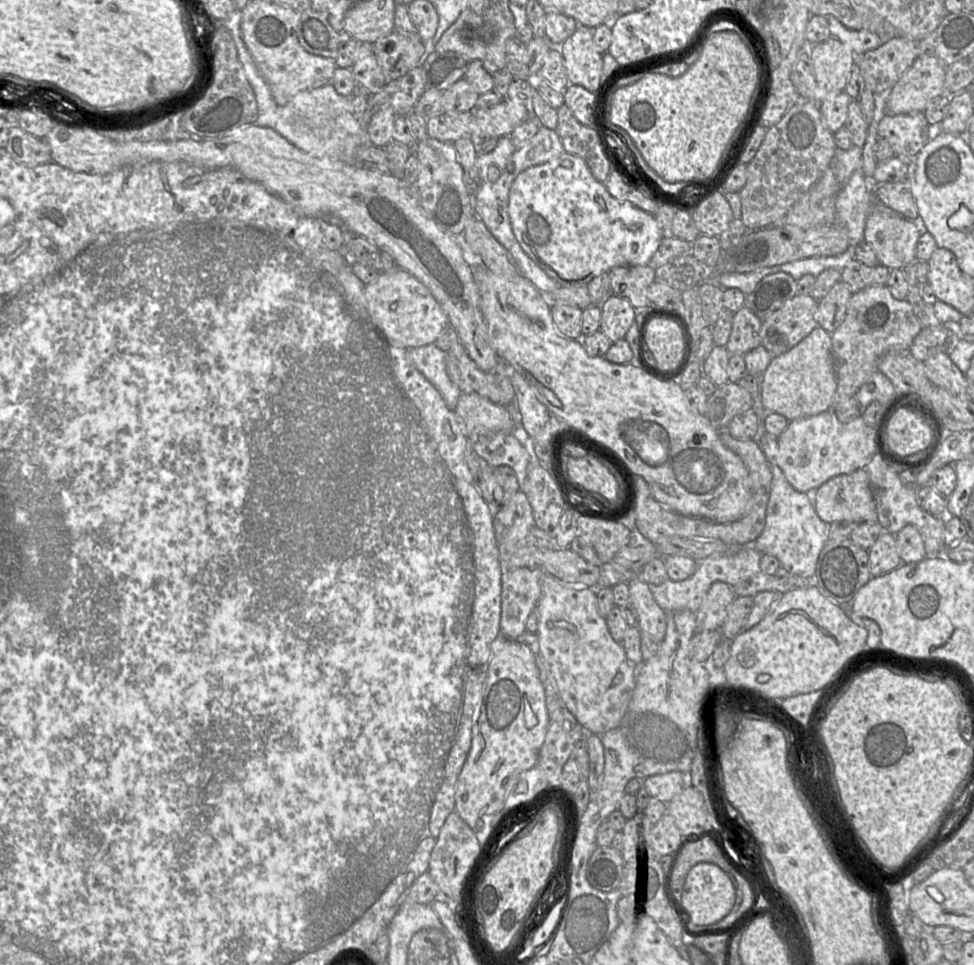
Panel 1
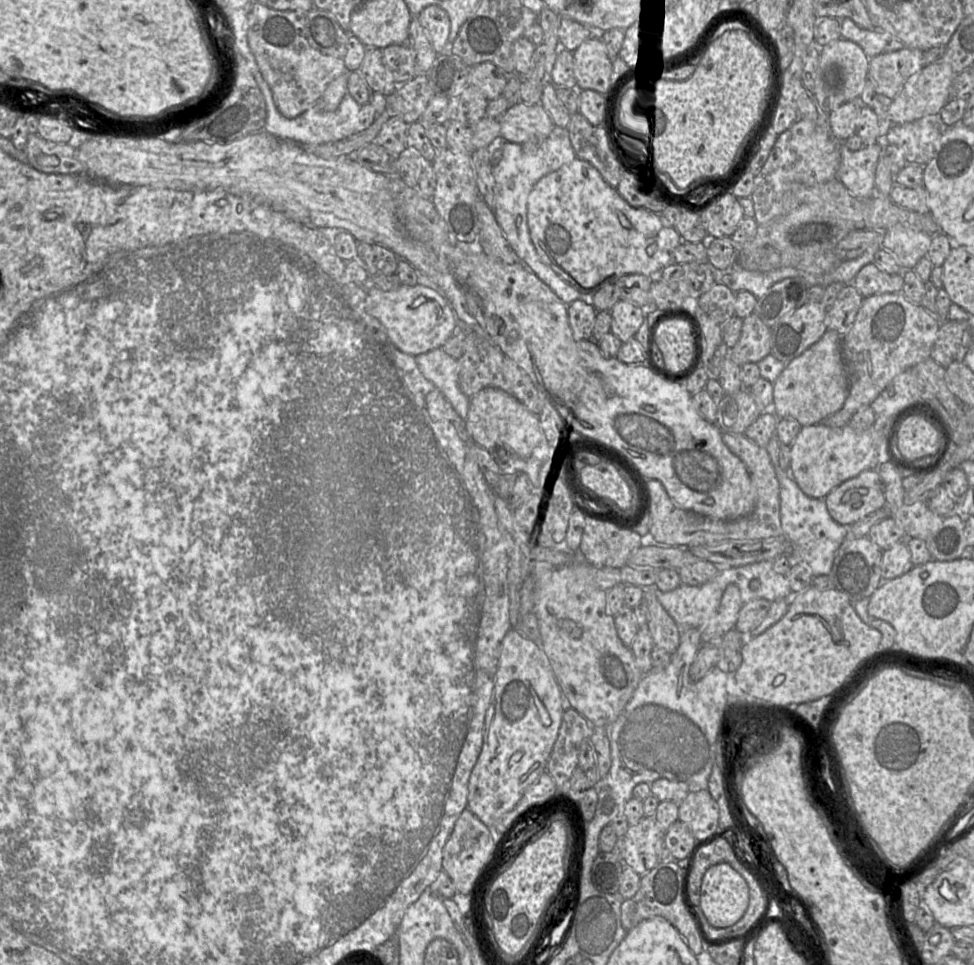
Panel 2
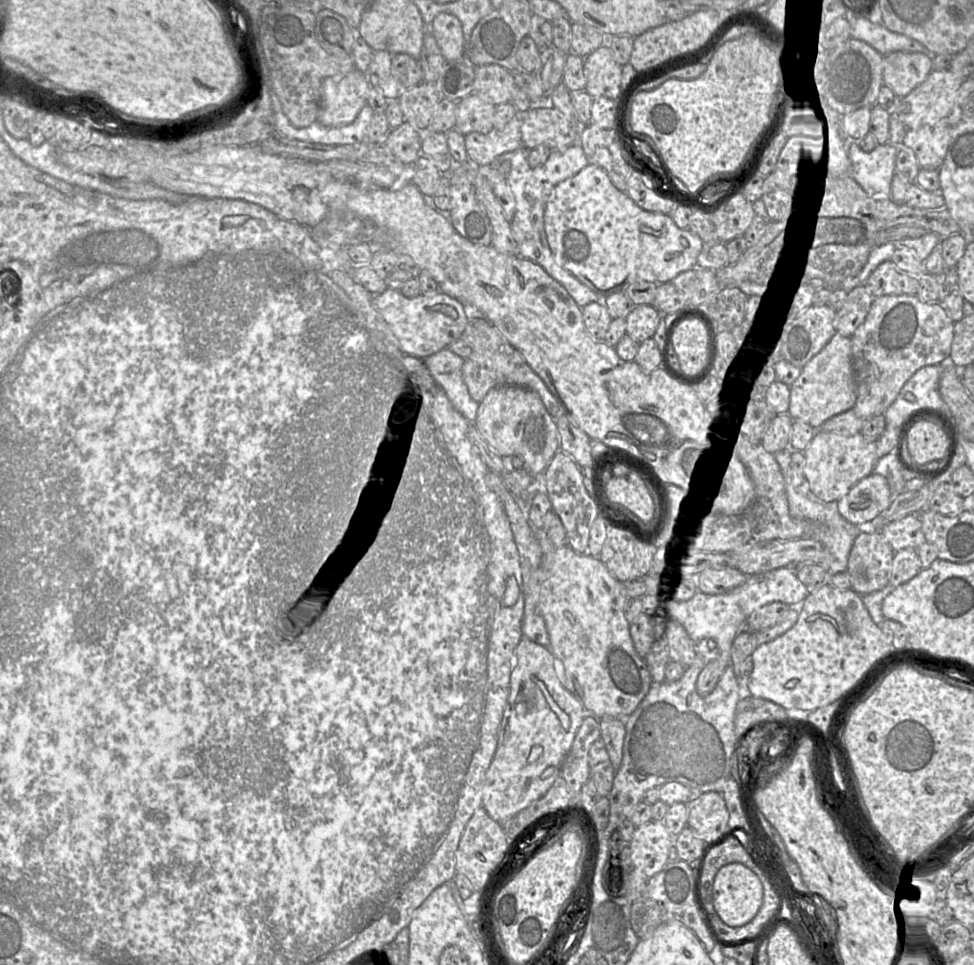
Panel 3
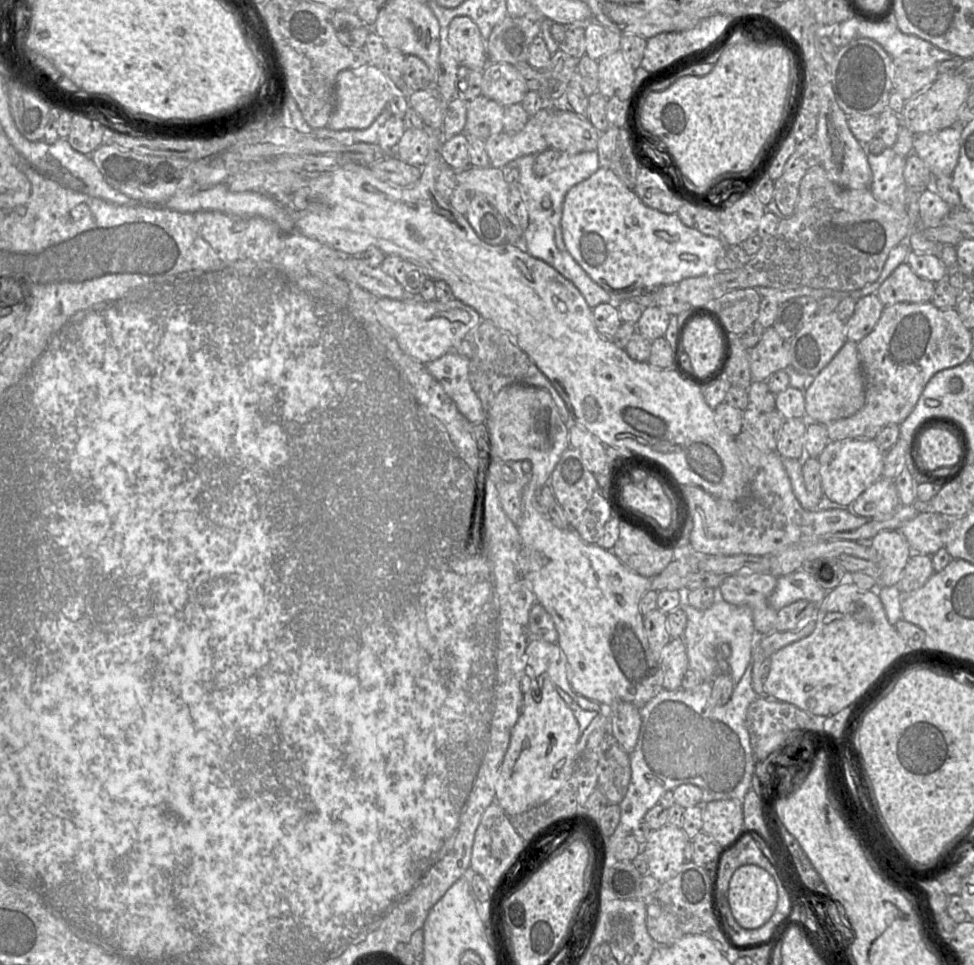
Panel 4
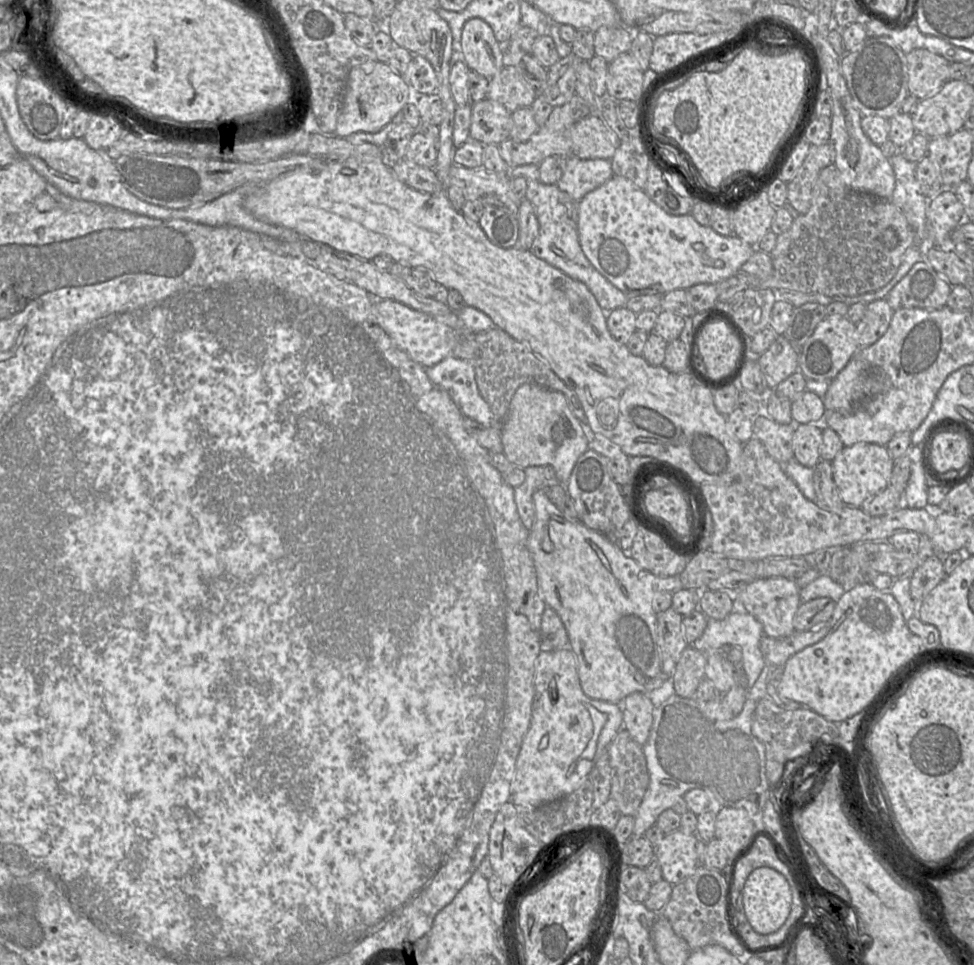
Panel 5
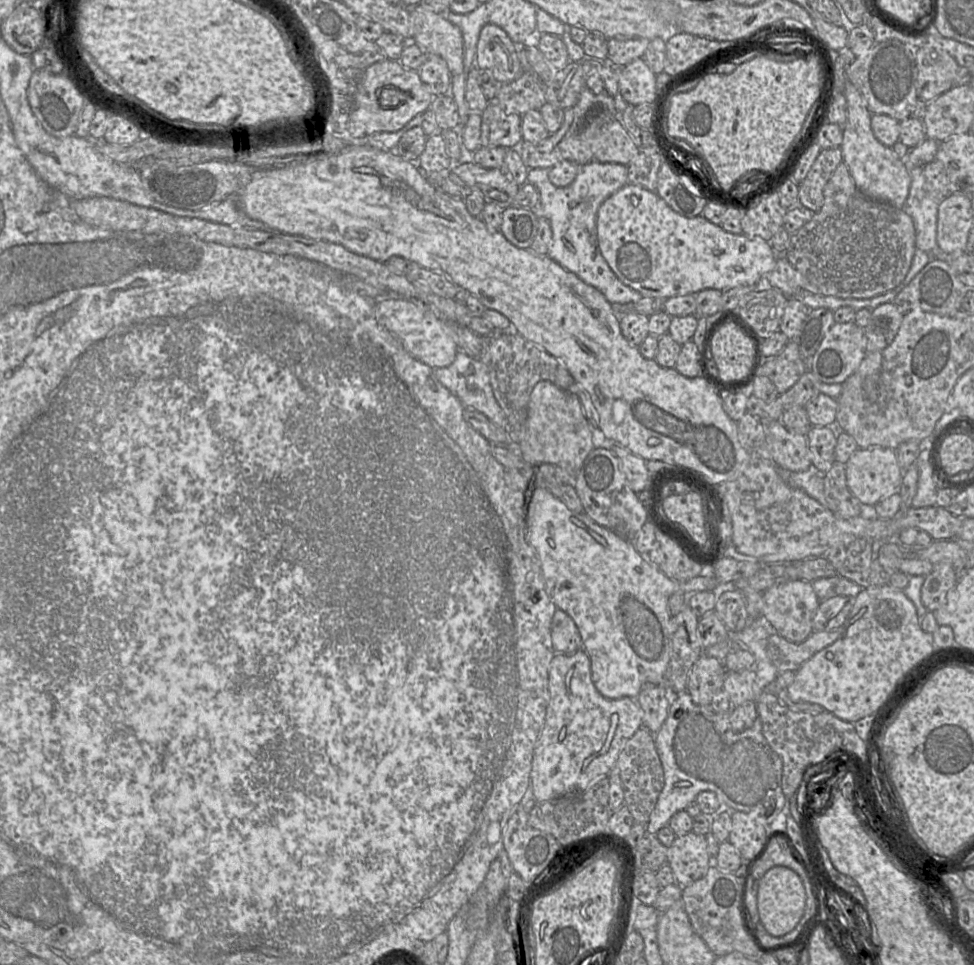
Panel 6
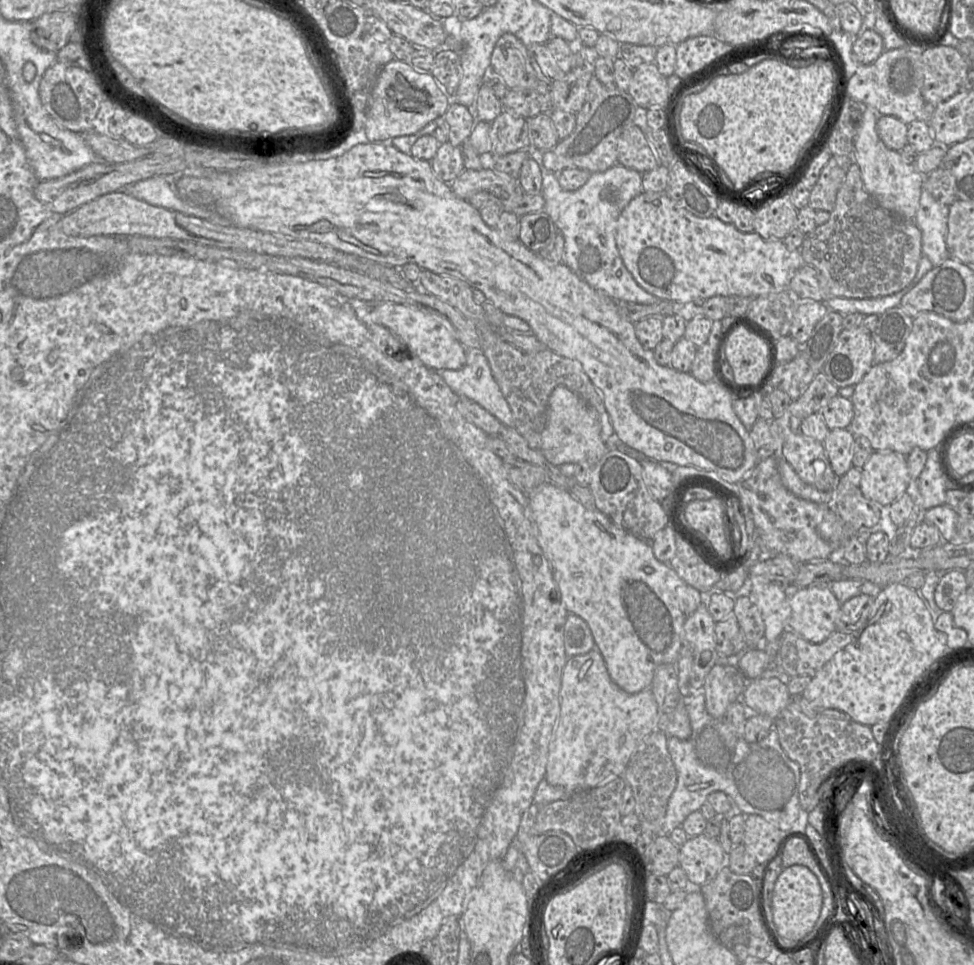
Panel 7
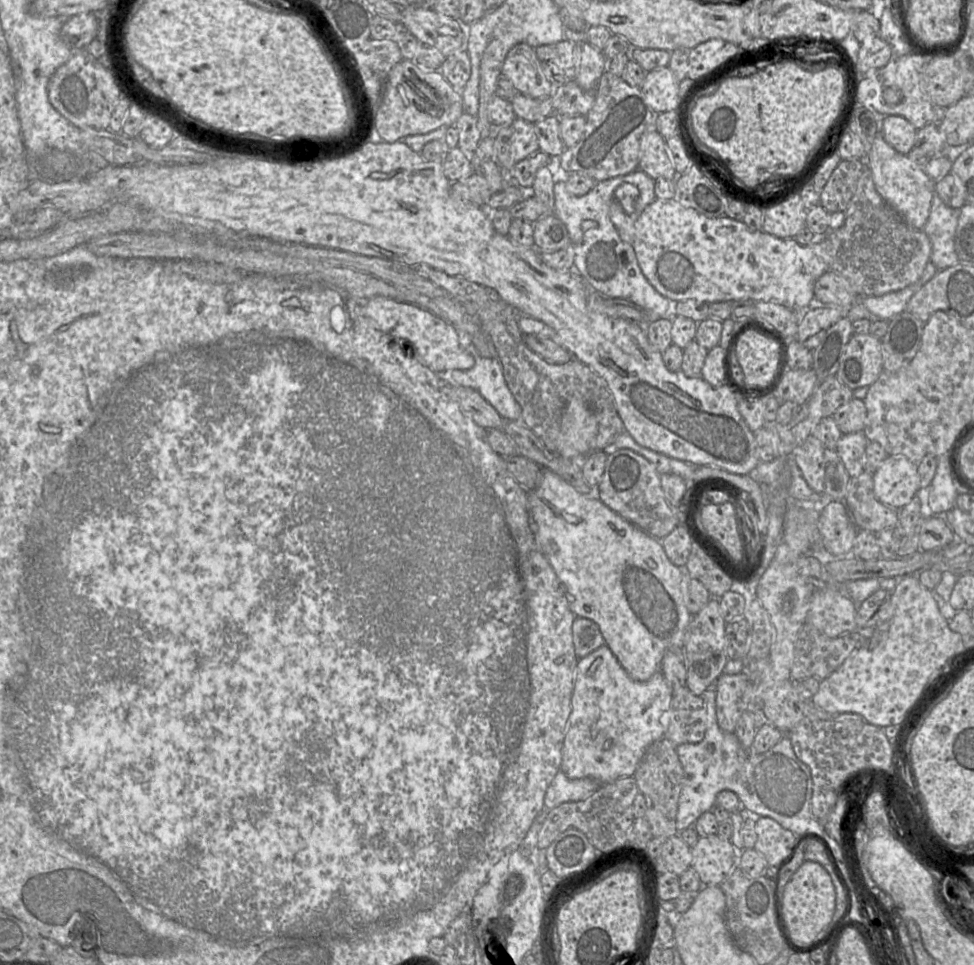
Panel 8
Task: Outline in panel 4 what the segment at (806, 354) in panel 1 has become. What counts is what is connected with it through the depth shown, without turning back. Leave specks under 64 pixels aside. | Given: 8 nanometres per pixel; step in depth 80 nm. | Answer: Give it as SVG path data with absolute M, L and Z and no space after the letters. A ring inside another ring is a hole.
M847 341L831 362L814 377L804 390L805 418L819 424L849 417L860 410L864 404L866 382L862 364L855 342Z

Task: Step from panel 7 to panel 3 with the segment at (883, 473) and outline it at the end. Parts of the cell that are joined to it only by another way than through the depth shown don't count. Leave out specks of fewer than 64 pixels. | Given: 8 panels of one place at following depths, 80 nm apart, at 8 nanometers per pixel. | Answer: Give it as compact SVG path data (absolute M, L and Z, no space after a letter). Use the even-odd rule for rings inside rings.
M817 431L803 451L804 476L815 496L826 502L837 502L852 486L874 472L878 461L876 442L858 434Z

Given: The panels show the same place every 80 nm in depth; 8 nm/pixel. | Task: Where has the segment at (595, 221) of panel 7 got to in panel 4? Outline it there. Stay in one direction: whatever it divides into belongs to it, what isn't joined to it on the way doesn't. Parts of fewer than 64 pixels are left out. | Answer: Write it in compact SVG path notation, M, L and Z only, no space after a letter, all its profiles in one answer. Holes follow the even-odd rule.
M595 151L561 153L553 171L541 177L533 171L534 160L535 155L526 155L506 165L508 168L516 168L519 171L518 184L524 192L524 202L528 210L529 224L523 233L522 246L530 255L546 262L572 282L591 308L612 302L614 297L594 282L569 254L563 241L561 228L564 198L572 187L589 178L601 167L597 153Z

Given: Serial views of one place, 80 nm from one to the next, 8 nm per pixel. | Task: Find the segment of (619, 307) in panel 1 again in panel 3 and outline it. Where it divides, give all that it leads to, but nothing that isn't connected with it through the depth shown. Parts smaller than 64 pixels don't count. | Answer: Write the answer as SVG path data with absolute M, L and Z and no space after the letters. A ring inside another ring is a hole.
M636 305L629 313L629 315L625 318L627 325L626 335L639 343L652 338L657 328L659 327L663 315L667 314L662 314L653 305Z

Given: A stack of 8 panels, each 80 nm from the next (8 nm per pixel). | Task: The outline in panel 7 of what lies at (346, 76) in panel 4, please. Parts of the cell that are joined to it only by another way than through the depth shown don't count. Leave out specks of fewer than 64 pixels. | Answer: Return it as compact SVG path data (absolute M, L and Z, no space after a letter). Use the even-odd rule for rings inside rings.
M393 59L378 74L358 141L390 141L397 136L415 134L443 116L451 101L430 72L421 72L405 61Z

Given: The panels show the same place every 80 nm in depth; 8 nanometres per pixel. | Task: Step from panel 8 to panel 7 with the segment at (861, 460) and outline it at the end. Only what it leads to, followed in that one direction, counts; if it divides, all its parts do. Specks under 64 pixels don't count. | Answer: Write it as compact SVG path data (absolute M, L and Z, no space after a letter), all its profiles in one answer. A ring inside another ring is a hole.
M831 429L822 442L834 473L840 477L852 467L855 436L848 429Z

